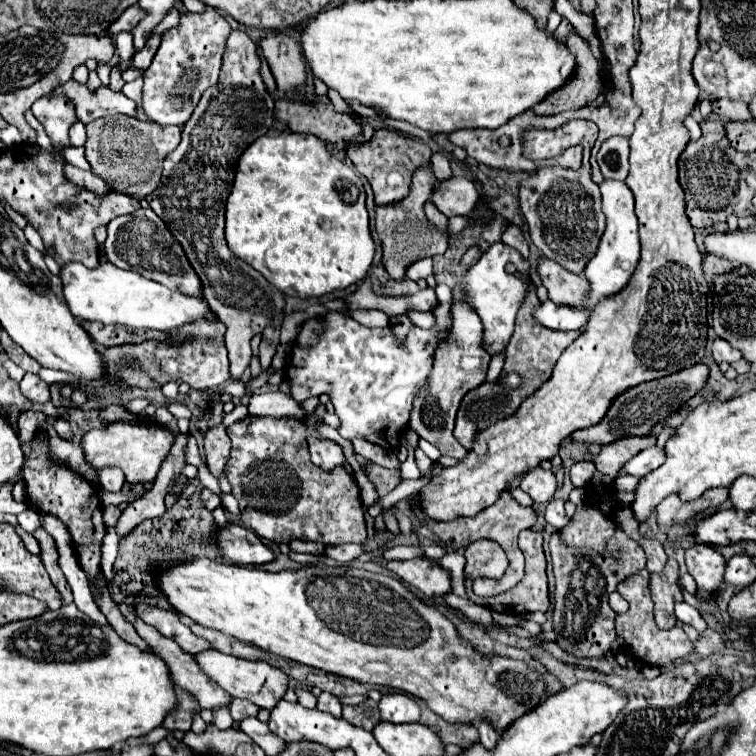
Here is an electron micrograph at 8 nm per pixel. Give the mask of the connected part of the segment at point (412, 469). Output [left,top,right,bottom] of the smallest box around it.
[400,448,420,479]

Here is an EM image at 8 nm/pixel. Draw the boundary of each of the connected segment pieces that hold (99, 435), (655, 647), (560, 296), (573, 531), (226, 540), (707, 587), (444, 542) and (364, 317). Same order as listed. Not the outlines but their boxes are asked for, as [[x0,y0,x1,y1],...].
[[81,422,175,484],[615,570,695,668],[539,260,587,306],[559,506,615,554],[219,524,275,566],[685,544,725,600],[407,492,537,596],[351,310,389,326]]

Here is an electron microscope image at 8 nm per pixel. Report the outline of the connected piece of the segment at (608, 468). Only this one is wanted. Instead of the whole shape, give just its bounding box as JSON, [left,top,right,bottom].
[595,436,655,478]

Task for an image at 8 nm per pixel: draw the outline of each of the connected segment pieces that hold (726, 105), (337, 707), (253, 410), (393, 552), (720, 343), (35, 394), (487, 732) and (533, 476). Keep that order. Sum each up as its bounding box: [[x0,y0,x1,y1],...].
[[713,100,755,122],[317,692,341,718],[249,392,303,418],[383,546,423,560],[713,338,743,364],[21,374,49,404],[475,720,499,748],[519,466,557,502]]

